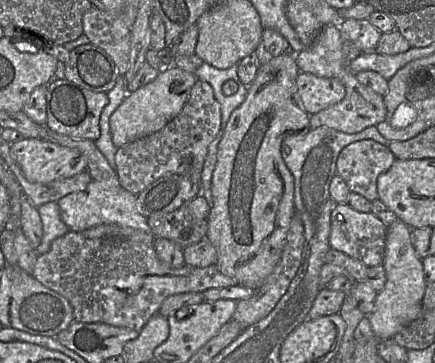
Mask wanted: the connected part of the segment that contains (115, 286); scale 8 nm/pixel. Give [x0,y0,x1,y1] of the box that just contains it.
[31,231,237,331]

